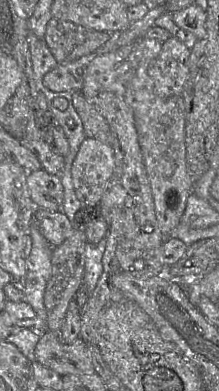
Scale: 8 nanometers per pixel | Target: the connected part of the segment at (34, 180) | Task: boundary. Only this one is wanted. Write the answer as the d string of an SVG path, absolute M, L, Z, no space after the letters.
M44 169L27 174L27 185L35 206L52 212L61 211L64 189L60 176L49 174Z

